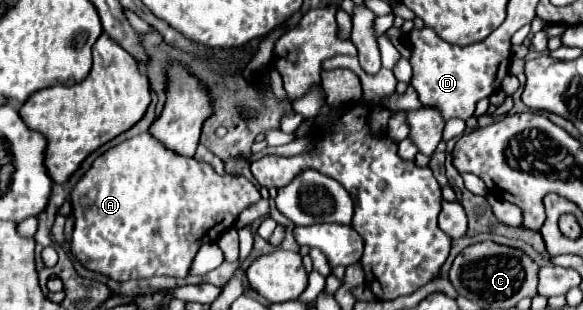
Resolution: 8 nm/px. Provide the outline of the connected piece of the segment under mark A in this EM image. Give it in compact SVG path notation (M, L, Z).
M141 133L129 141L123 141L121 145L109 149L107 153L99 155L91 169L77 181L77 185L73 187L71 191L71 205L73 205L73 215L75 215L75 227L73 227L73 235L71 235L71 251L73 255L91 271L97 271L97 273L103 273L115 281L127 281L127 279L149 279L149 277L157 277L157 275L171 275L171 277L187 277L189 275L189 265L191 265L191 259L195 257L197 249L203 245L203 243L213 243L219 239L219 235L233 227L235 219L239 217L239 213L261 201L261 193L259 189L247 181L245 177L233 177L233 175L219 175L209 163L205 161L195 161L195 157L185 157L185 155L179 155L171 149L167 149L161 141L157 141L155 137L151 137L149 133Z

